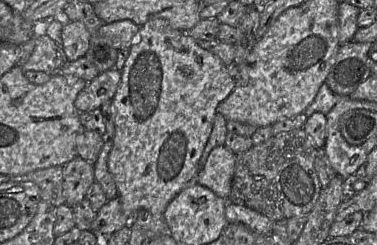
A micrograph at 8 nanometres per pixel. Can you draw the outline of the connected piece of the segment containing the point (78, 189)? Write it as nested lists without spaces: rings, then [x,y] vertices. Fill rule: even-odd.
[[[78,155],[63,166],[65,204],[74,207],[86,196],[95,182],[94,165]]]

